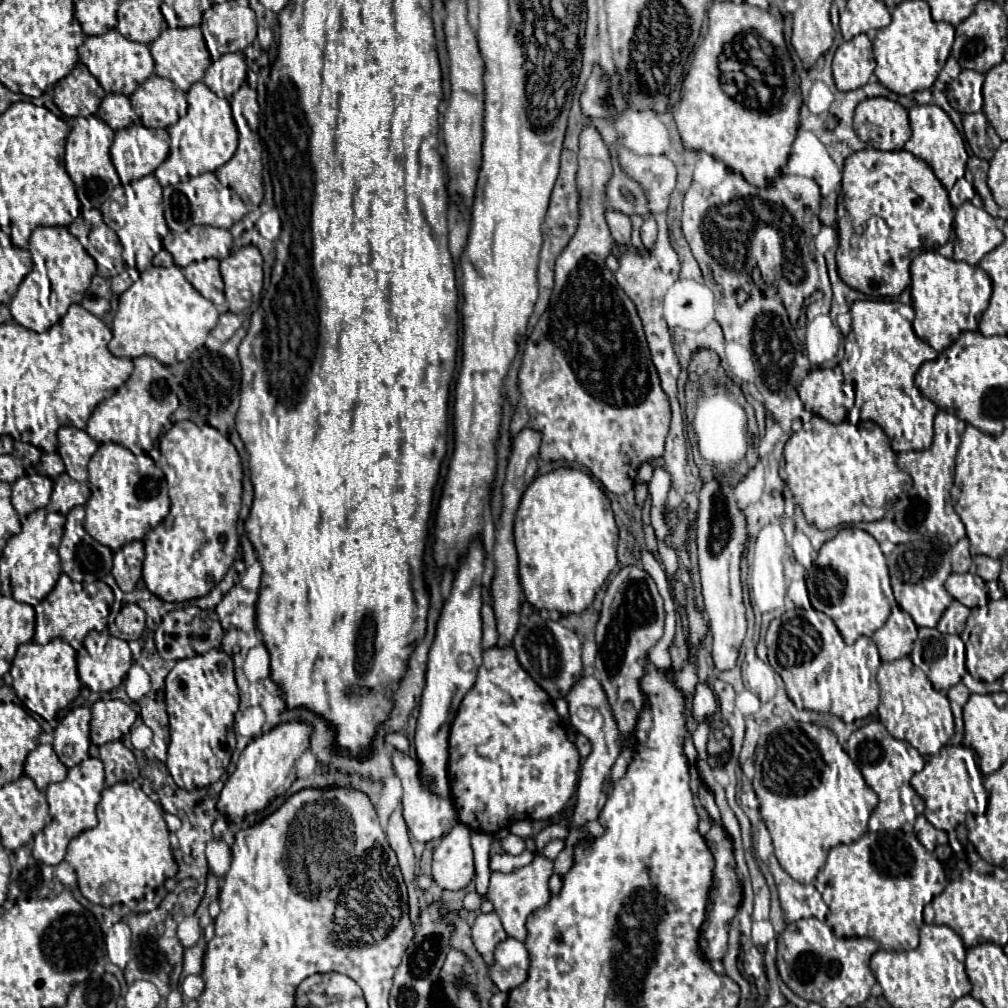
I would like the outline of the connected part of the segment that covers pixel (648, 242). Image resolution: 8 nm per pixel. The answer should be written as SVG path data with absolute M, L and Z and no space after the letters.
M647 216L645 222L643 222L643 226L641 226L641 240L643 240L645 248L651 248L653 242L655 242L655 238L657 238L657 224L655 224L655 218Z

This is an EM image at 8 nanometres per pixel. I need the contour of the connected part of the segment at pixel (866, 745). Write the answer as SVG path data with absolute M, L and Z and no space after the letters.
M869 722L851 734L851 738L847 740L847 754L859 766L865 782L879 796L879 804L868 821L868 830L913 832L915 820L920 814L917 808L922 808L922 813L925 808L924 801L910 784L913 774L917 770L923 770L925 764L919 752L911 744L889 736L881 722Z

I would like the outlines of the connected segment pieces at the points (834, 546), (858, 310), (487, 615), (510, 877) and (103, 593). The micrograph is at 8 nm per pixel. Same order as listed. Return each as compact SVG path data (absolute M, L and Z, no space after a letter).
M843 528L835 538L821 546L817 568L821 574L807 576L807 592L813 608L825 612L835 622L847 644L855 642L859 636L873 636L896 605L879 542L861 528Z
M857 300L849 312L853 322L851 322L851 331L845 338L845 356L840 367L845 381L853 383L857 404L862 404L861 421L877 422L883 428L883 432L889 436L891 448L895 452L925 450L933 442L933 418L937 414L937 406L931 400L923 398L913 378L923 362L937 358L937 352L921 338L917 338L917 334L913 332L911 326L915 318L913 308L909 304L895 302L895 300Z
M483 604L481 616L483 616L483 650L489 650L497 644L497 622L493 608L489 604Z
M535 854L533 862L527 864L525 868L519 868L511 874L501 874L501 872L493 872L491 874L491 882L489 882L489 890L487 896L495 906L495 912L499 914L501 922L505 922L505 932L519 940L525 942L527 938L527 918L531 912L539 910L541 906L545 906L551 900L551 892L549 892L549 878L553 874L553 862L547 860L543 854Z
M61 574L53 592L34 607L35 636L33 636L33 642L47 644L53 638L61 638L69 642L75 650L79 650L83 646L83 638L87 636L87 632L92 630L102 632L107 629L107 620L113 602L114 594L103 581L73 582L67 574Z

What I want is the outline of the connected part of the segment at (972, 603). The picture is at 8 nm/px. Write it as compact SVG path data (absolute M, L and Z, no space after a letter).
M969 572L951 574L947 578L947 592L969 608L986 606L989 601L985 581Z

